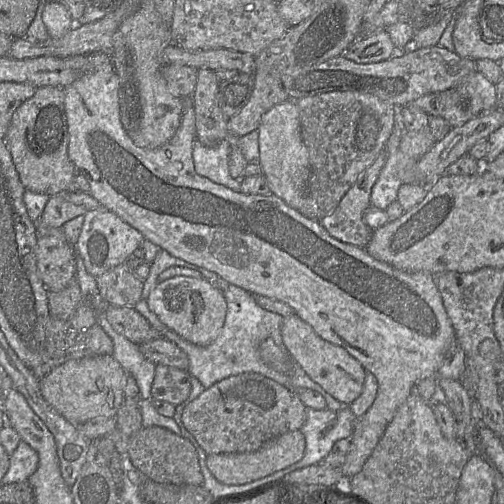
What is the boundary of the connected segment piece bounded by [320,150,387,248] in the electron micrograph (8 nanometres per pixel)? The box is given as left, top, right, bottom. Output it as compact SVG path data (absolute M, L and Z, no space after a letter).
M382 151L343 197L338 207L321 221L323 228L334 238L355 247L365 248L375 229L365 220L370 209L371 192L387 160Z

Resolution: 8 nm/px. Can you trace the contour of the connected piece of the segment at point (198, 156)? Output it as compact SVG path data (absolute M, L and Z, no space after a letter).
M231 137L225 138L214 147L206 147L197 139L193 145L193 163L198 175L240 192L241 179L234 179L229 172L228 158L233 146Z

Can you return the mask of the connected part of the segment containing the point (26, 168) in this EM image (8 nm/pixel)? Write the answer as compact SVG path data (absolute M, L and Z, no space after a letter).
M63 87L37 88L34 96L15 111L4 140L26 191L59 196L87 211L101 207L90 193L82 191L75 182L78 170L68 155L69 132Z

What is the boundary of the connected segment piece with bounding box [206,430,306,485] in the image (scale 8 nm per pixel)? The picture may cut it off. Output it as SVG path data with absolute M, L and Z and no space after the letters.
M295 430L269 440L256 451L209 454L206 457L206 462L208 469L219 482L225 485L243 485L299 462L304 457L305 447L304 434L300 430Z

